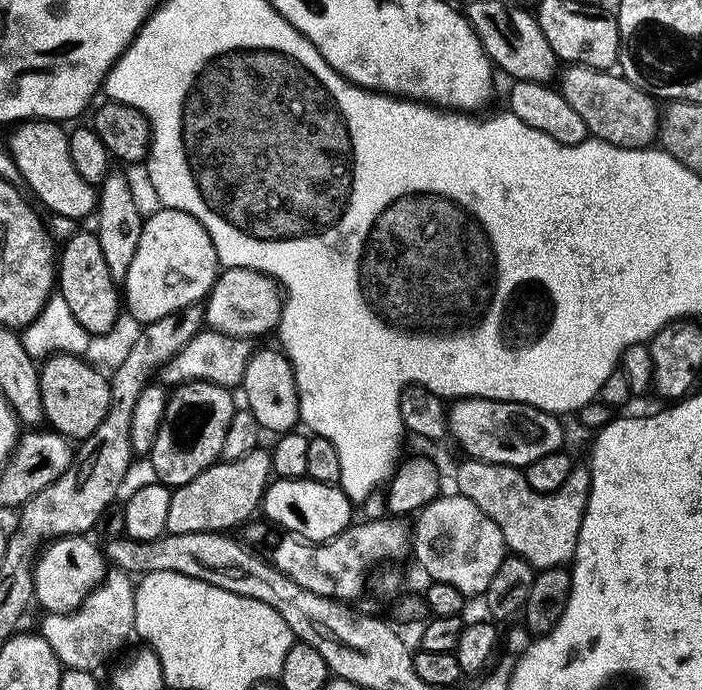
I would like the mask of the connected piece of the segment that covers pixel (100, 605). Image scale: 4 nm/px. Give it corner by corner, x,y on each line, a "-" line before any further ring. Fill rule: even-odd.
109,571
103,581
76,607
76,611
53,612
43,618
45,620
38,628
39,635
50,642
50,650
54,650
61,665
65,669
95,673
96,668
102,667
113,655
112,660
128,644
128,635
133,635
136,626
136,590
133,577
127,572

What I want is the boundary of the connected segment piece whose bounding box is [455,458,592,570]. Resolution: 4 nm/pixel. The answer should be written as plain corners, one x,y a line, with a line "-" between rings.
464,458
456,468
455,491
470,498
470,502
502,530
504,547
511,555
520,556
533,569
539,570
565,567
575,557
591,481
587,467
576,466
556,492
535,492
522,478
521,469
511,464

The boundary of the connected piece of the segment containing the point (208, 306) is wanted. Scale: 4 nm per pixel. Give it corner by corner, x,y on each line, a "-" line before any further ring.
224,268
203,305
204,324
227,336
257,338
279,325
281,307
282,292
271,276
249,268

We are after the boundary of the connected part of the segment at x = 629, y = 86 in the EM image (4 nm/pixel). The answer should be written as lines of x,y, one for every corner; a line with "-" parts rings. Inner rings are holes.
568,64
561,69
559,80
558,89
563,98
582,117
595,139
622,149
645,148
655,141
660,117
657,101
624,76
584,64

